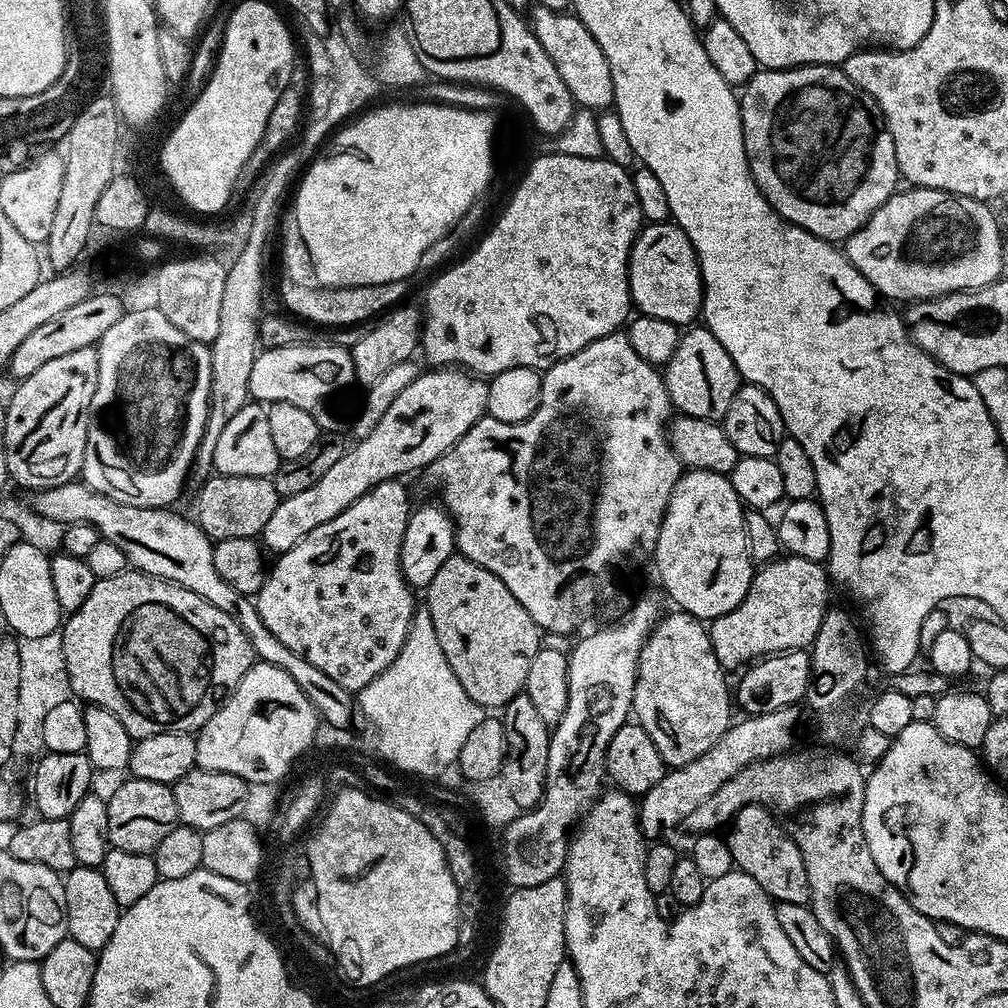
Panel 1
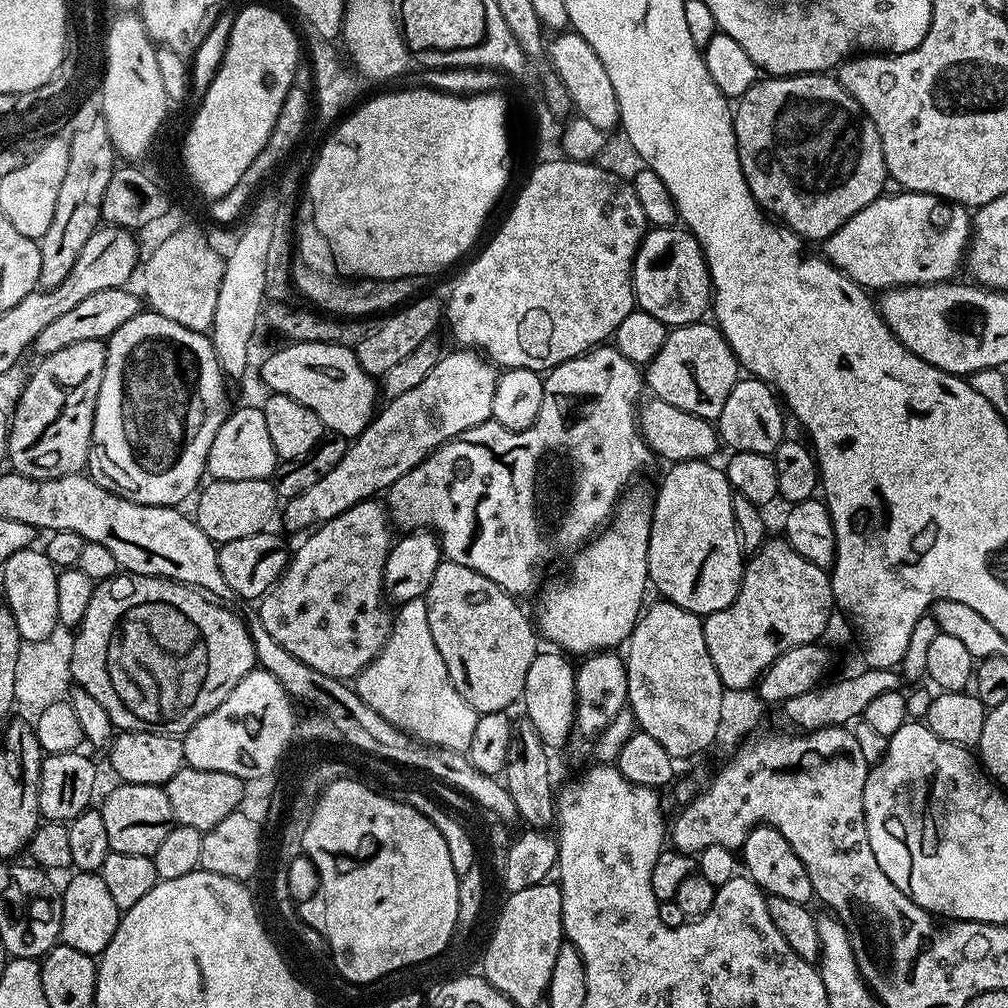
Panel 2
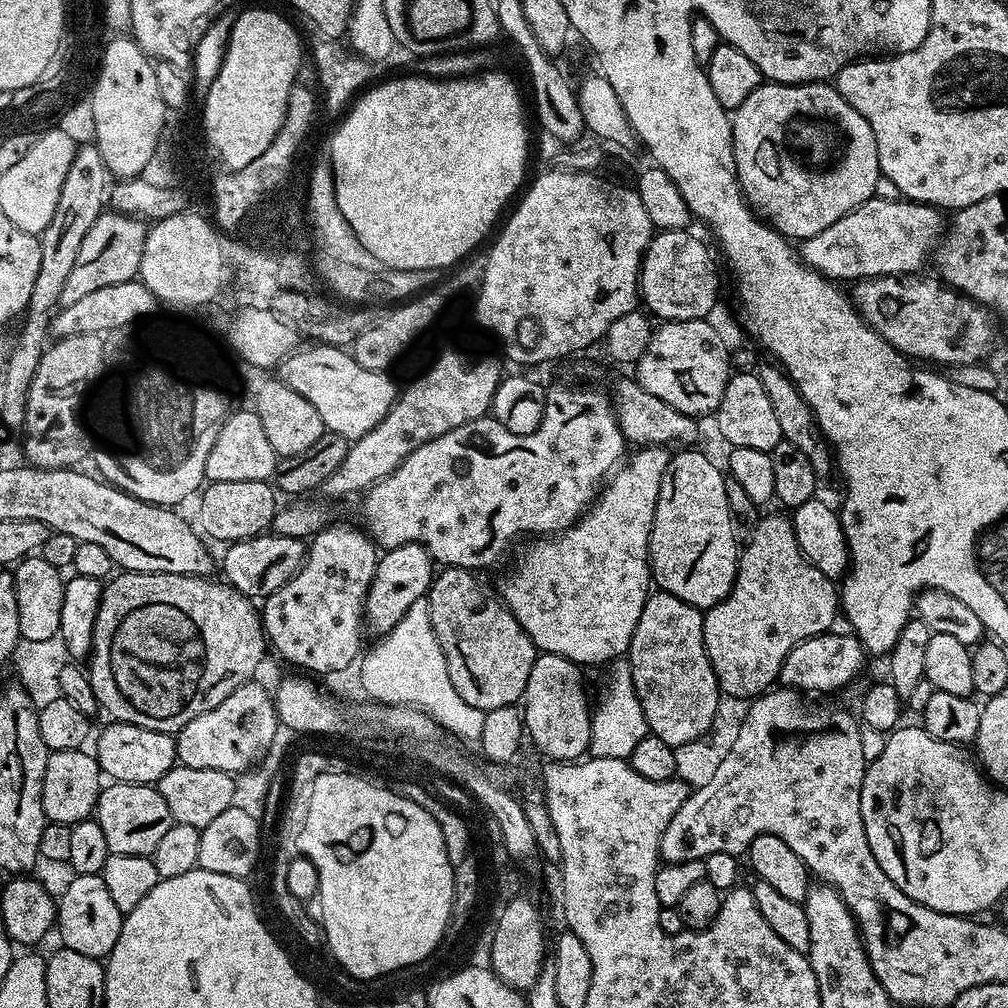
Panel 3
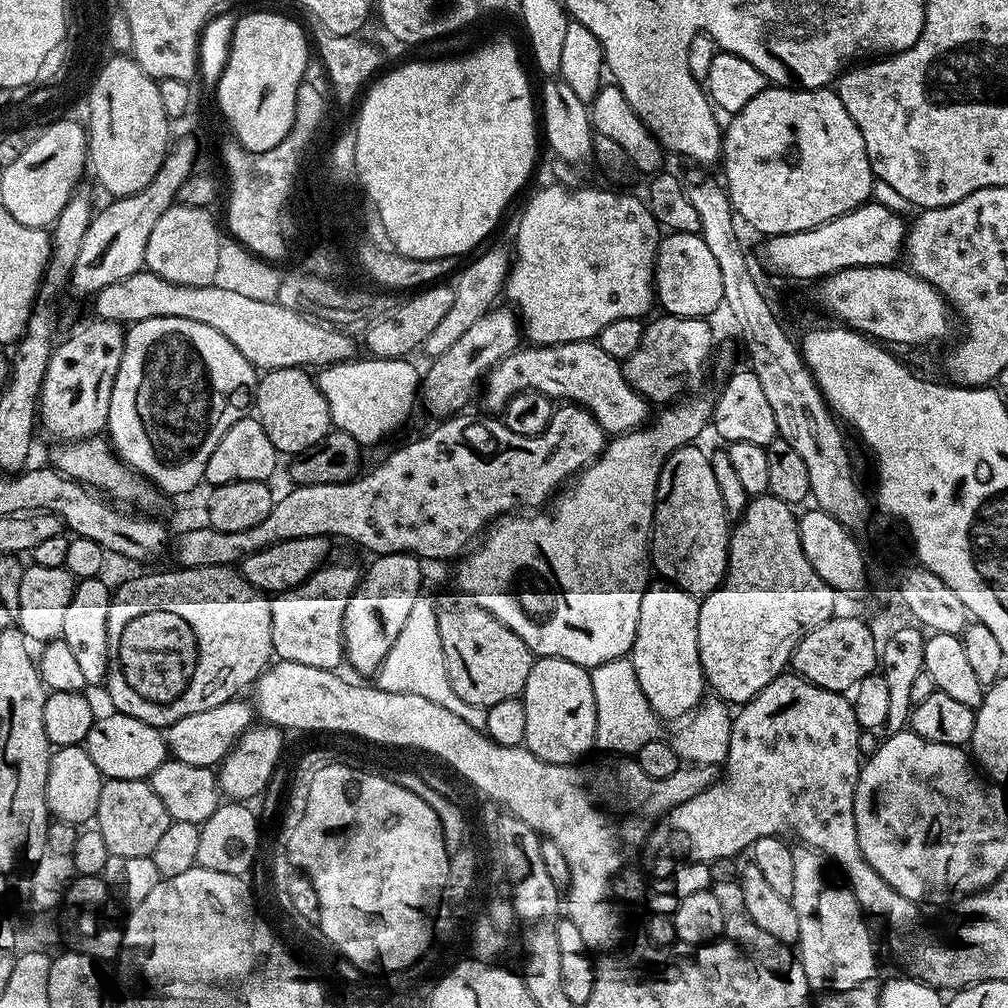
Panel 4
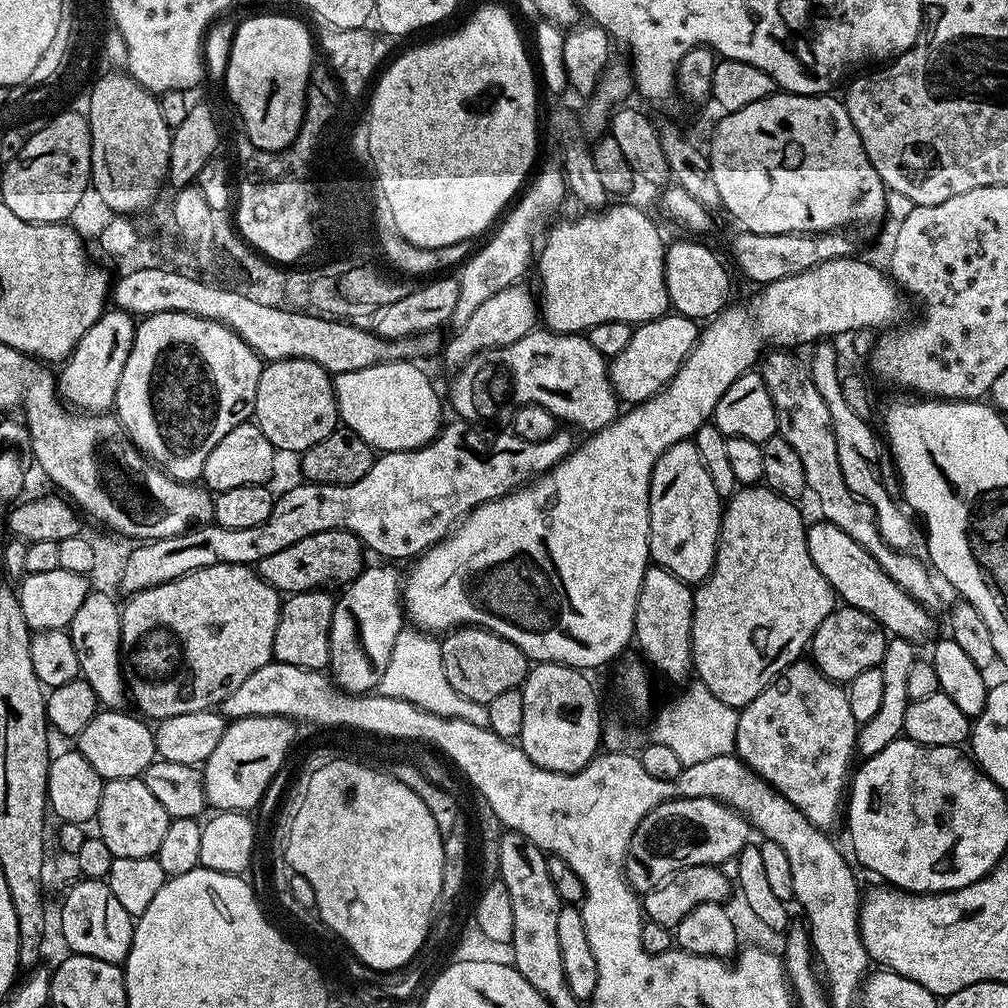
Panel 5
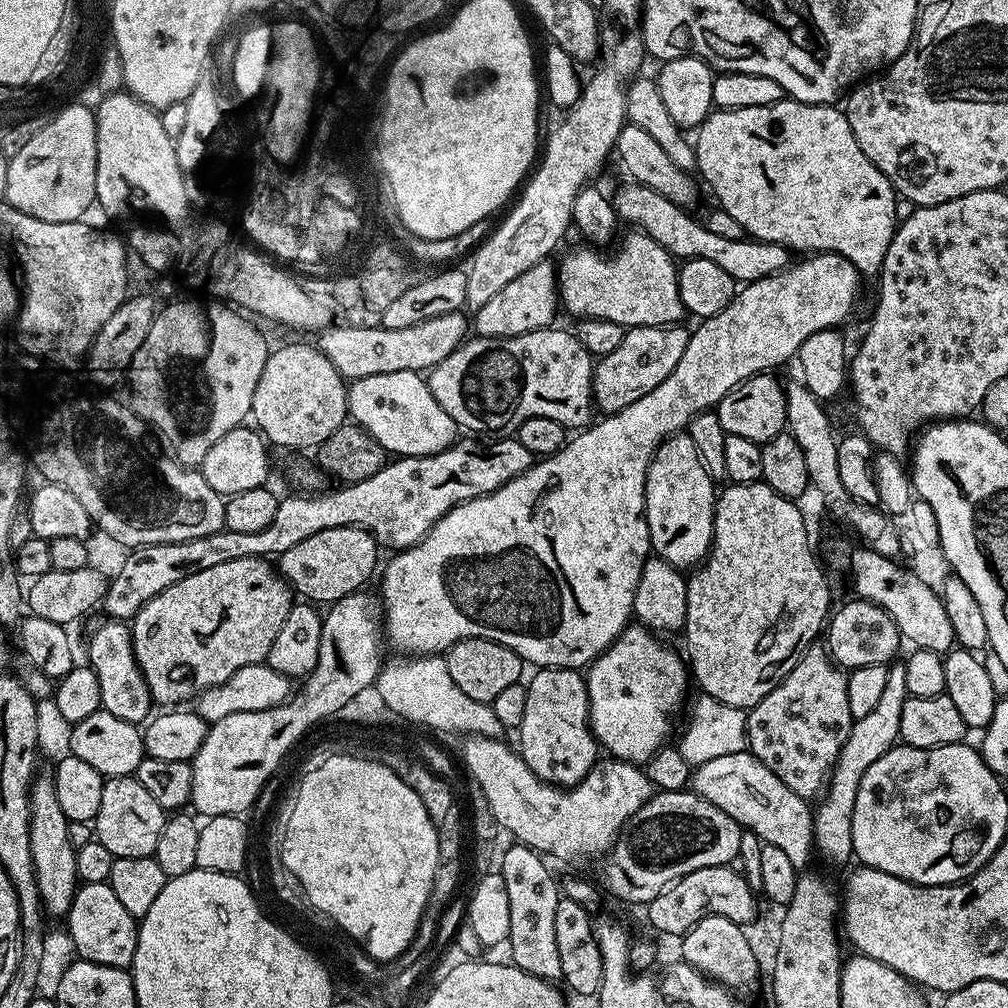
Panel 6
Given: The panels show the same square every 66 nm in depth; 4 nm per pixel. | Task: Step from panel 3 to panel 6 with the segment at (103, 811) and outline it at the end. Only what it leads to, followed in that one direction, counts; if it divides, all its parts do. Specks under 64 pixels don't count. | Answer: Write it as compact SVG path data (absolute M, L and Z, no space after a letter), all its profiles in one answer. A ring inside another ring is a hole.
M135 775L113 776L105 779L102 790L102 802L98 805L98 814L94 821L95 839L110 850L113 858L146 858L155 853L158 846L158 834L162 834L162 826L166 819L166 810L158 802L154 802L154 797L146 791L146 786L136 780Z

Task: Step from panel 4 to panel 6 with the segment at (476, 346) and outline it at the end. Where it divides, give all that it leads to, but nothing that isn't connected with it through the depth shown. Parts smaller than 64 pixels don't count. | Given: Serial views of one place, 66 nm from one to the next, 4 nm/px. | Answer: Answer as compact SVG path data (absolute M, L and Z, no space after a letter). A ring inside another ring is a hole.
M551 259L539 260L534 266L530 266L530 270L526 270L522 274L518 274L518 278L514 278L514 282L510 282L506 286L502 286L502 290L498 290L498 294L494 294L494 298L490 298L490 302L486 302L481 308L475 309L474 316L476 316L476 329L474 329L477 336L517 336L518 334L526 334L533 332L539 328L549 327L553 323L552 320L556 316L556 308L558 312L558 305L560 304L560 293L558 291L558 268Z

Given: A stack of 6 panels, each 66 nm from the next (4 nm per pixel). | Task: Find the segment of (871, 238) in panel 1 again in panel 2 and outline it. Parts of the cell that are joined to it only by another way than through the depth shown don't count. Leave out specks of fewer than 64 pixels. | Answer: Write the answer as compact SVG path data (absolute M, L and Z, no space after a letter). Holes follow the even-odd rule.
M900 192L897 196L881 194L858 214L854 214L822 244L822 255L842 274L858 282L866 290L905 288L911 284L938 284L948 282L966 260L973 239L972 216L963 204L953 204L940 196L921 192Z

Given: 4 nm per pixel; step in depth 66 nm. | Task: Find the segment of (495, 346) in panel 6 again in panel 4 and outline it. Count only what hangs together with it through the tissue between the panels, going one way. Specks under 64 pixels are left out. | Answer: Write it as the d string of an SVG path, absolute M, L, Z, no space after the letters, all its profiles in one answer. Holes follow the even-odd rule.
M590 340L550 346L521 346L488 371L482 381L482 392L483 388L484 408L488 414L503 413L508 400L519 392L535 392L553 402L567 402L584 408L608 434L631 432L649 419L649 401L626 383L617 360L602 351L599 343Z

